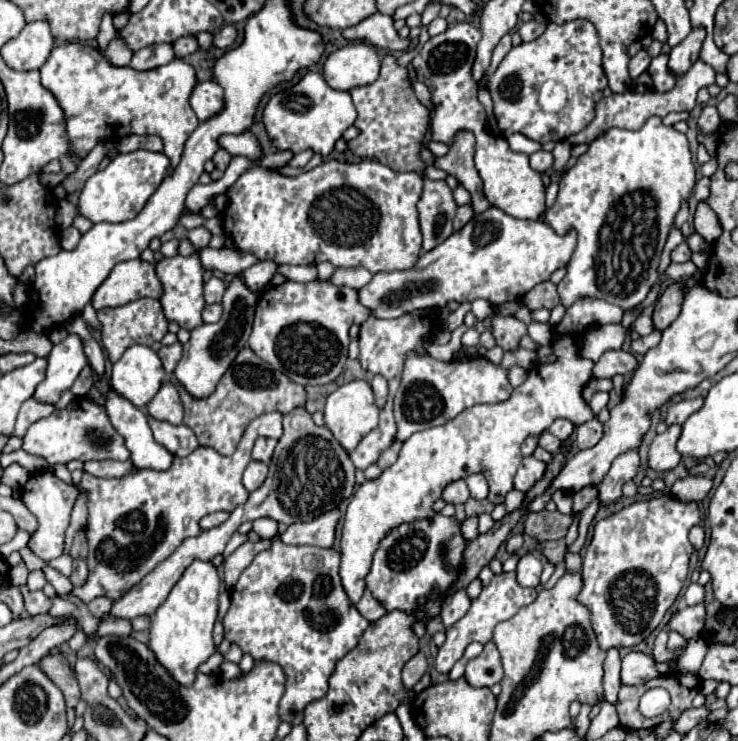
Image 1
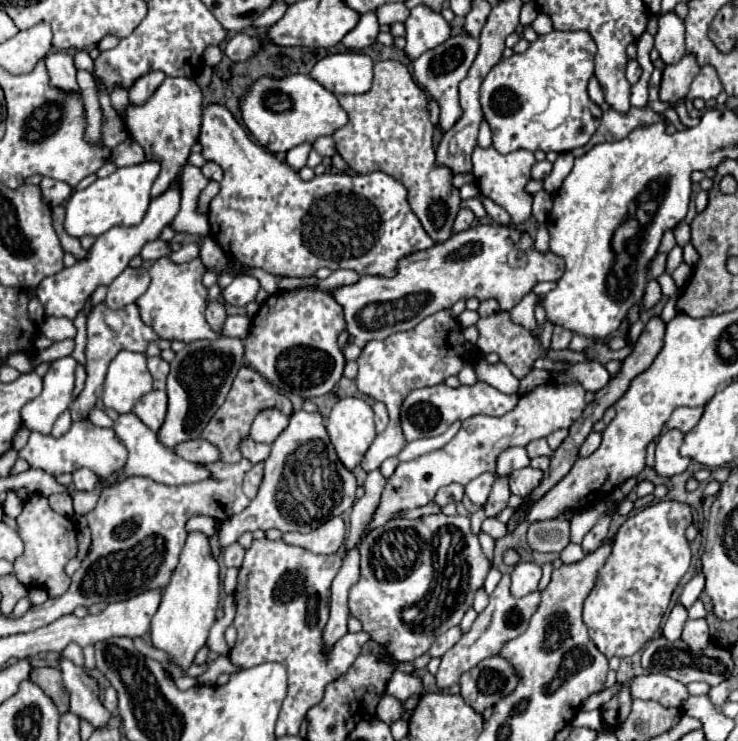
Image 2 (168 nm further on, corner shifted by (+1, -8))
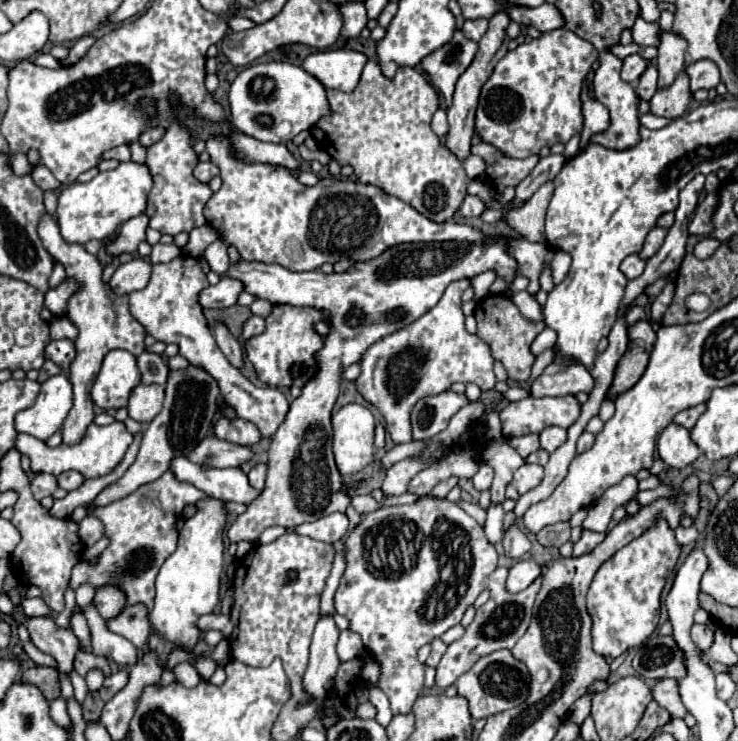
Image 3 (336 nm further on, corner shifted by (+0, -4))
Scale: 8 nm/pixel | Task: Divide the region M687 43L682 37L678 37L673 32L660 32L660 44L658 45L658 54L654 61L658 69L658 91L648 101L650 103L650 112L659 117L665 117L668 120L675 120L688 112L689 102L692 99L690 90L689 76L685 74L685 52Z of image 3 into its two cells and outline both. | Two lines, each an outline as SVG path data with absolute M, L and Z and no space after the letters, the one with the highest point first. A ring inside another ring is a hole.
M660 32L658 54L654 61L658 69L658 90L670 87L686 67L684 57L687 43L673 32Z
M681 71L670 87L660 89L648 101L650 112L668 120L675 120L688 112L692 99L689 76Z

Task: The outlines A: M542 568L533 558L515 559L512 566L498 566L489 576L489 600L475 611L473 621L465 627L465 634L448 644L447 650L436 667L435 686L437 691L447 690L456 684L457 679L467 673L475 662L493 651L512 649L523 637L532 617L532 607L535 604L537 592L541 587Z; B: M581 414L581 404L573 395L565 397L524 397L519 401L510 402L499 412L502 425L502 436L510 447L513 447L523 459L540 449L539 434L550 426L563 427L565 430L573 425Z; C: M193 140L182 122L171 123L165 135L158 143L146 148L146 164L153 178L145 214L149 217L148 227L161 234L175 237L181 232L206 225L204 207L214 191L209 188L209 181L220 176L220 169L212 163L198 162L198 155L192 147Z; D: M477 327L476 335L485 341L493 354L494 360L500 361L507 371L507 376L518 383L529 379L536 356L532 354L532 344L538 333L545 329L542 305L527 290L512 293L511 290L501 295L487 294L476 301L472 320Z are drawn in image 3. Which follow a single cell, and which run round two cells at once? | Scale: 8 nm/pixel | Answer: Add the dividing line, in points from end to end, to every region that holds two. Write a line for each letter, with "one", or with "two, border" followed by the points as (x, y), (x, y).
A: two, border (508, 568), (505, 587), (514, 593), (519, 592), (541, 576)
B: two, border (537, 434), (531, 432), (505, 438)
C: two, border (198, 162), (194, 166), (192, 174), (198, 180), (207, 184)
D: two, border (506, 292), (526, 318), (534, 321), (542, 320)

